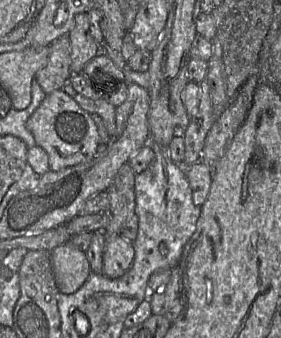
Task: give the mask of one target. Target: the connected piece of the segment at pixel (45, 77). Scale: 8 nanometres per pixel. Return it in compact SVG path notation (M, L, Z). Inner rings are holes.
M62 35L50 45L47 65L36 73L37 83L46 94L63 86L71 76L71 45L68 35Z

